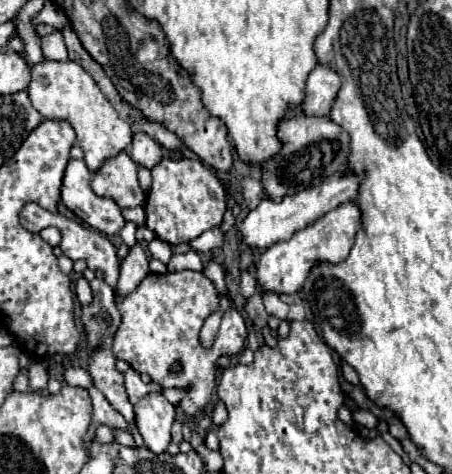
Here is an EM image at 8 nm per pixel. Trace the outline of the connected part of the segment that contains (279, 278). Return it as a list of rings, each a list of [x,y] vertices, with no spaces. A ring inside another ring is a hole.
[[[346,201],[338,205],[334,211],[316,219],[310,227],[296,231],[288,241],[278,241],[272,247],[268,247],[258,261],[258,269],[256,269],[258,285],[264,291],[274,291],[274,293],[292,295],[300,291],[306,281],[306,275],[318,263],[340,263],[346,259],[348,245],[354,243],[356,231],[360,227],[362,227],[362,209],[358,207],[356,201]]]

